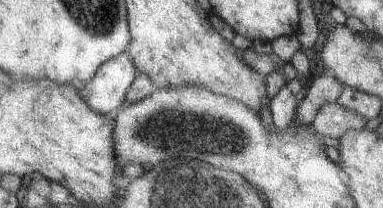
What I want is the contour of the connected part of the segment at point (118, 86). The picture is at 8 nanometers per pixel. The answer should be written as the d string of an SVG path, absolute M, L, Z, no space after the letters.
M125 50L104 62L85 88L79 91L80 97L96 113L106 114L124 102L129 85L138 75L128 55Z

